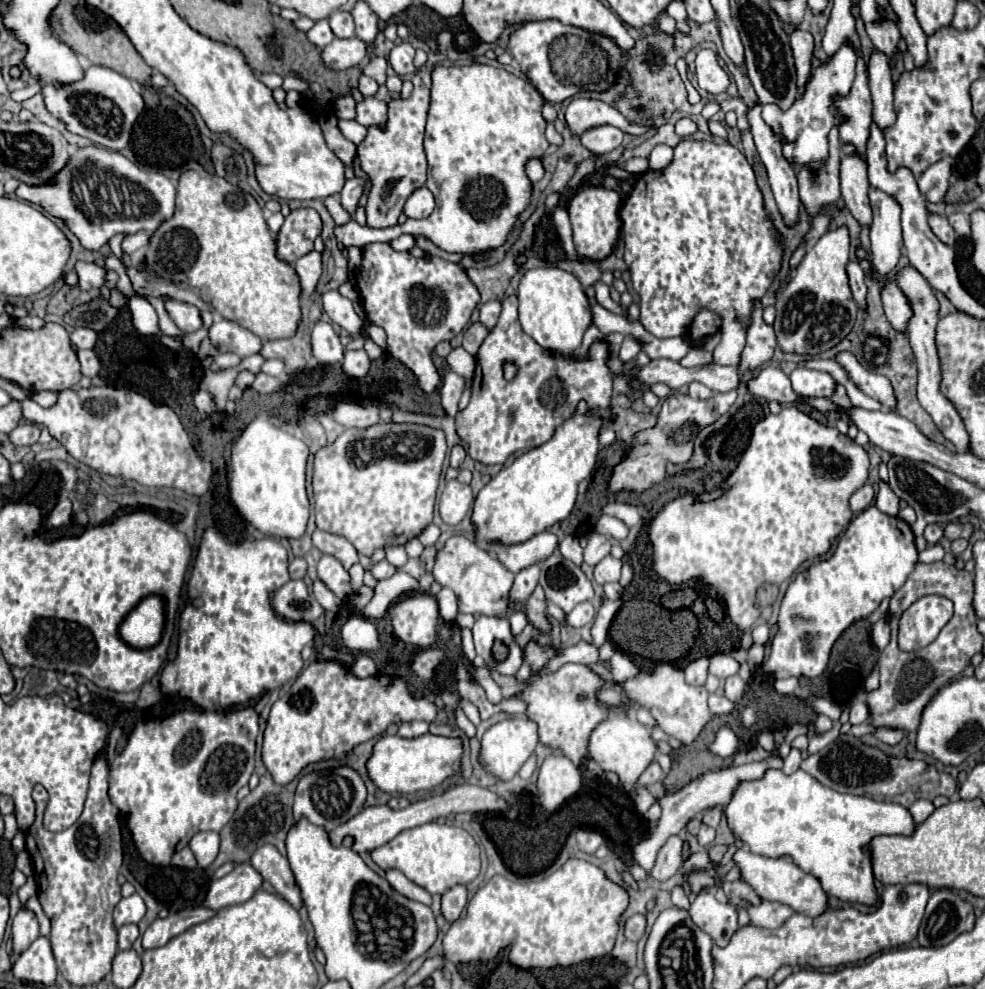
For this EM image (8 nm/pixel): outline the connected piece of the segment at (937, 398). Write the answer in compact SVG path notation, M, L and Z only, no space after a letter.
M904 266L894 274L894 278L912 308L912 318L908 320L908 338L910 338L910 346L912 346L916 362L918 362L918 400L920 400L922 408L932 416L932 420L940 428L940 432L956 446L956 450L966 452L968 450L968 432L962 424L962 418L958 416L956 408L940 394L940 364L938 364L938 352L936 352L936 344L934 344L934 330L936 330L936 322L938 322L938 300L932 292L930 284L924 280L924 276L916 268Z

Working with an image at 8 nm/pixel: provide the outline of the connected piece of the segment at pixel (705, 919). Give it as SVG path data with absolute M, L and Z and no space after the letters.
M700 892L690 906L690 916L694 924L706 932L718 948L730 944L730 938L740 928L738 912L730 904L720 904L714 900L712 892Z

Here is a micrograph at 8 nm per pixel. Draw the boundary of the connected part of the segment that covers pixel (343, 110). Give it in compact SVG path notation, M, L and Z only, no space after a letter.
M344 94L340 96L336 102L334 102L334 114L340 118L340 120L354 120L356 112L354 112L354 98L350 94Z

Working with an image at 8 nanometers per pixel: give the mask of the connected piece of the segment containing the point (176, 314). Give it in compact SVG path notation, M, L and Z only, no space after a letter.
M166 300L166 310L172 316L172 320L176 322L176 326L184 332L196 332L202 326L200 320L200 310L196 306L190 304L182 304L182 302L170 302Z

